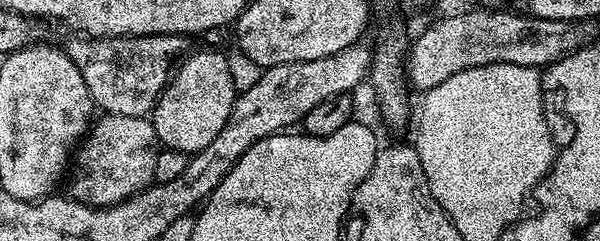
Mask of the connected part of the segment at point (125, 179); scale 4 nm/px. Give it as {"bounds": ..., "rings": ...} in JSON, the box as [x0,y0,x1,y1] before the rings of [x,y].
{"bounds":[70,113,158,206],"rings":[[[105,113],[99,118],[75,151],[72,162],[76,172],[70,192],[77,201],[91,206],[114,206],[153,185],[158,143],[147,117]]]}

